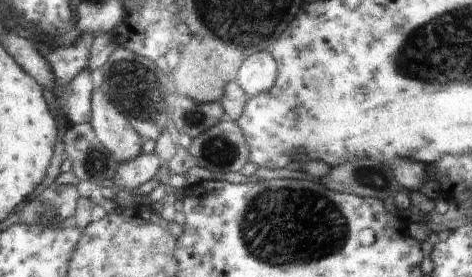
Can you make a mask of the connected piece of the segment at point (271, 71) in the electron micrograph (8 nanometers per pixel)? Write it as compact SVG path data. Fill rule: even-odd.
M267 50L244 59L236 80L242 87L242 91L246 93L247 99L250 99L260 93L270 91L277 81L277 77L277 61L272 57L271 51Z

